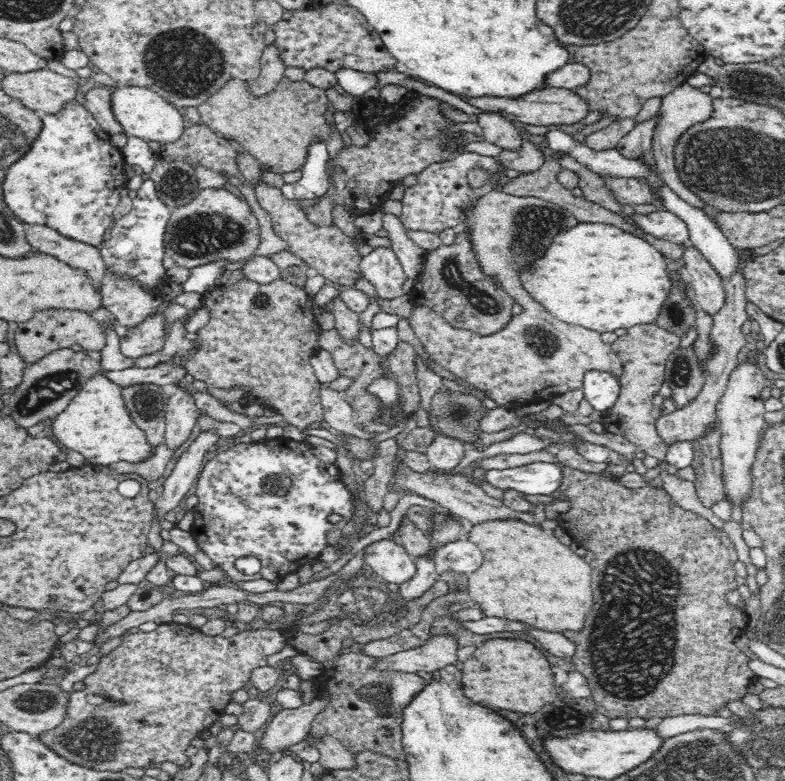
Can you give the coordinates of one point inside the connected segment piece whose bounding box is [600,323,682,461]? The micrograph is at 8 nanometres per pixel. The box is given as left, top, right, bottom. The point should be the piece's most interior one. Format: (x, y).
(644, 350)

